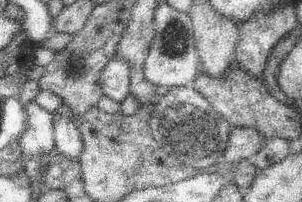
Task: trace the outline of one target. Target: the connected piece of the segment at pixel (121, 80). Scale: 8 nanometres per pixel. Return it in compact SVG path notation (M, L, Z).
M124 58L108 60L101 75L101 91L103 95L122 103L129 94L131 85L131 65Z

